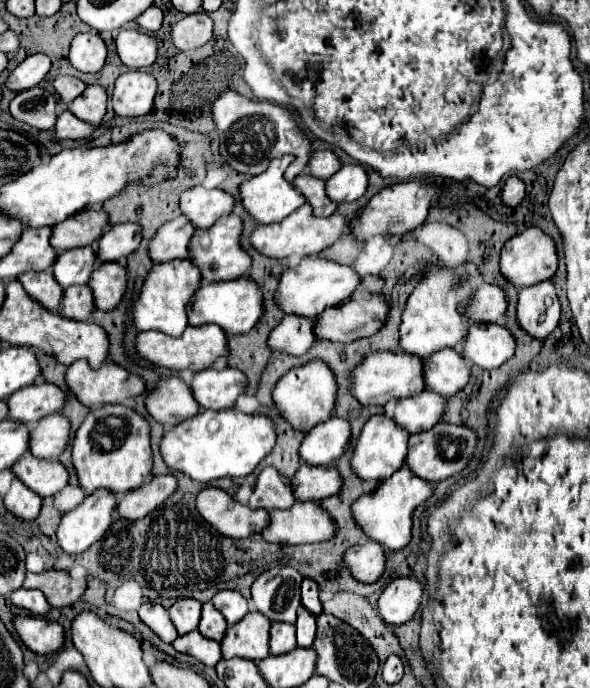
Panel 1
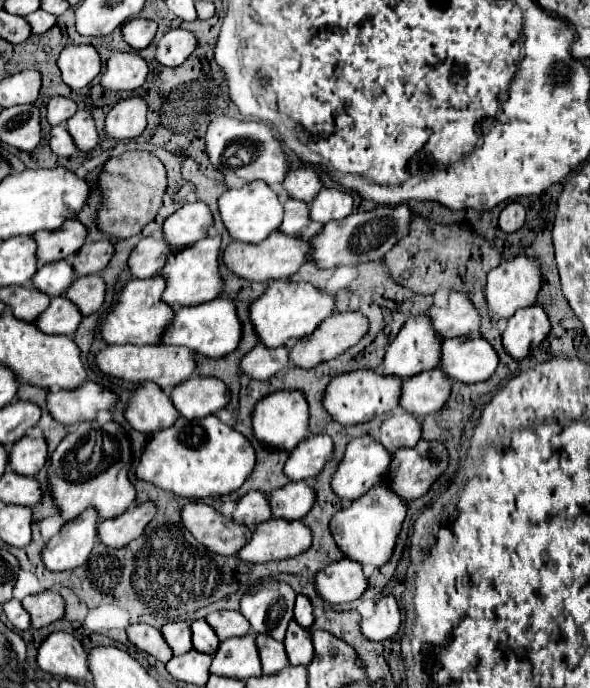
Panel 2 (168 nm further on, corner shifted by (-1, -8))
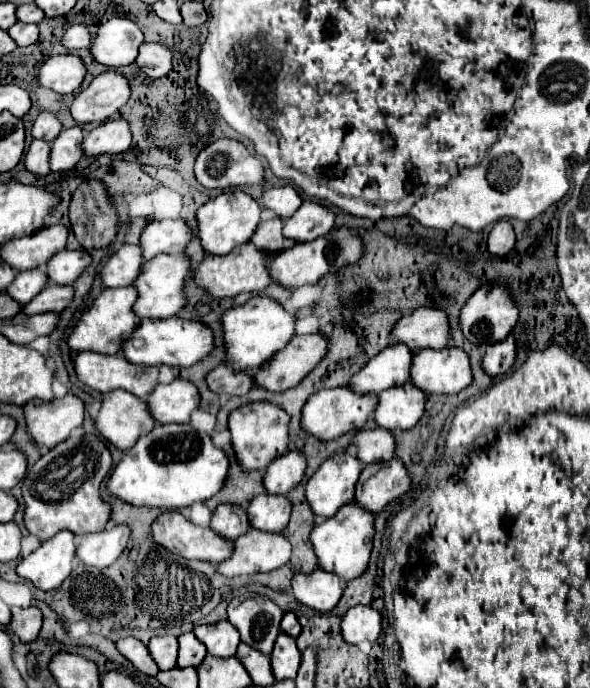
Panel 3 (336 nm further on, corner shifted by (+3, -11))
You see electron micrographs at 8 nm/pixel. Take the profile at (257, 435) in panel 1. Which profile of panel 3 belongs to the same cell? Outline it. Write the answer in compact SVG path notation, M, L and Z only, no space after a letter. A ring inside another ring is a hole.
M155 425L151 433L137 439L137 443L123 453L123 459L113 469L107 491L111 497L121 499L123 503L135 507L163 507L163 509L181 509L189 507L195 501L211 499L227 479L227 455L211 443L211 437L197 433L191 425Z

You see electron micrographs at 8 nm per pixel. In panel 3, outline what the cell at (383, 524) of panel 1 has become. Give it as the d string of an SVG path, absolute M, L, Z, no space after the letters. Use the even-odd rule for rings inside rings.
M347 503L331 519L317 523L309 535L309 541L317 555L319 569L335 573L343 581L351 581L351 579L357 579L369 565L373 535L375 535L373 513L369 513L361 507L355 507L353 503Z

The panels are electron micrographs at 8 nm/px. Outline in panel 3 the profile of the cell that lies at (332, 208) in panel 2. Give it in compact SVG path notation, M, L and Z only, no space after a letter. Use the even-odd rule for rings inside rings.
M303 201L295 215L289 217L287 223L283 223L283 233L295 243L305 243L317 237L325 237L331 231L333 223L335 215L331 209L315 201Z

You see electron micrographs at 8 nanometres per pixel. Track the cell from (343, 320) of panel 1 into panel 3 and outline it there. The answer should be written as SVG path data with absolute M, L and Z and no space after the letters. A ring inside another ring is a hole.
M319 333L293 337L281 351L277 351L277 355L273 355L273 359L253 373L253 383L271 393L287 391L313 371L327 353L327 347L329 341Z

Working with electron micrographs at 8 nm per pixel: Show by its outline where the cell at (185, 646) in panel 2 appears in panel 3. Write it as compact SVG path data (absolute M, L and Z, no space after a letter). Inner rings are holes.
M153 637L147 645L151 659L155 659L161 671L173 669L177 665L177 639L175 637Z

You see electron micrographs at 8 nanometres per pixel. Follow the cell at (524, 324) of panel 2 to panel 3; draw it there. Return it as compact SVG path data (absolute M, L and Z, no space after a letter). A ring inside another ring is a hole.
M509 335L501 343L485 347L483 369L487 375L491 375L491 377L505 375L513 367L513 363L515 363L515 339L513 339L513 335Z

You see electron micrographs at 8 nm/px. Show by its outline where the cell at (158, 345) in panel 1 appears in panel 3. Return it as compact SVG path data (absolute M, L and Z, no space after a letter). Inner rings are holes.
M79 353L75 357L77 379L99 391L123 389L139 399L145 399L157 385L159 367L141 367L123 359L123 355L101 355L101 353Z

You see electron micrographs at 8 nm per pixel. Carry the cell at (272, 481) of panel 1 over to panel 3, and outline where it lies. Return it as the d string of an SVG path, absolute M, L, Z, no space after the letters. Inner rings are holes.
M225 503L225 505L219 505L215 509L209 527L217 535L221 535L221 537L225 537L229 541L235 541L239 535L249 531L249 519L247 519L243 507Z

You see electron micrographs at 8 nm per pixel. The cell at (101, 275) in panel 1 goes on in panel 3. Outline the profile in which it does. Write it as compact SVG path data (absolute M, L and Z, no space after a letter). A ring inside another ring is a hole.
M47 283L41 293L37 293L29 303L25 303L21 307L21 313L25 313L25 315L59 313L71 303L71 299L73 299L73 287Z

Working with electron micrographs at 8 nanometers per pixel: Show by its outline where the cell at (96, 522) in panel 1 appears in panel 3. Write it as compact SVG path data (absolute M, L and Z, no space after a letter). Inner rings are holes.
M57 533L17 565L17 575L31 581L41 591L57 589L71 573L75 563L75 535Z

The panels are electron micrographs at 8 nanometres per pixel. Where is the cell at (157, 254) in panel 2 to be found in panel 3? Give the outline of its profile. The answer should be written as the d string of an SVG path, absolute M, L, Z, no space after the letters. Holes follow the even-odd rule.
M137 245L119 247L101 267L101 283L105 287L133 285L143 265L143 255Z

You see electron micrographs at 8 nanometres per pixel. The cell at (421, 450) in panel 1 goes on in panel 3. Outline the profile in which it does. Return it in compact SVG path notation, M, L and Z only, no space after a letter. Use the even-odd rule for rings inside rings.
M399 459L365 467L355 487L355 503L369 513L379 513L389 501L409 491L409 485L409 473Z

